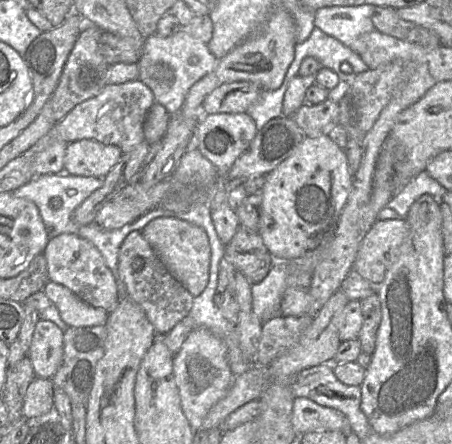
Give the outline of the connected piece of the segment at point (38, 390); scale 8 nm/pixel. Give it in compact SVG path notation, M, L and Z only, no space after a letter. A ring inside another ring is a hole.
M36 378L27 388L22 414L29 420L48 413L54 407L52 379Z

